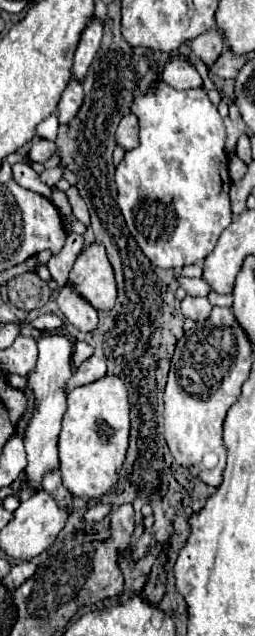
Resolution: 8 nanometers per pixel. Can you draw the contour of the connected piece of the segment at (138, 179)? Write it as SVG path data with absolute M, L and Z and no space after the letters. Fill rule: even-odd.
M165 83L137 97L131 111L137 113L141 123L141 145L127 151L115 169L117 203L127 229L155 267L181 269L203 261L213 251L221 231L229 227L233 215L229 203L231 179L227 173L223 117L209 101L205 89L177 91Z

